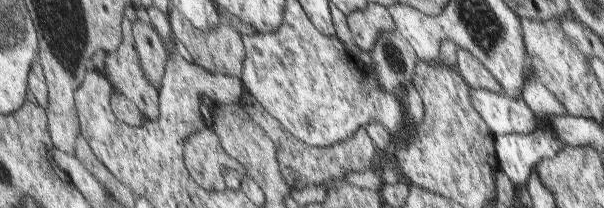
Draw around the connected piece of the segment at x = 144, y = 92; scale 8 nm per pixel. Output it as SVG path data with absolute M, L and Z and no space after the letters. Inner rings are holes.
M126 17L123 21L123 43L116 52L111 52L107 55L105 66L105 75L112 83L112 86L118 92L125 94L143 114L150 120L158 120L161 117L162 98L159 88L147 77L142 66L140 53L138 52L135 34L133 29L133 22Z

